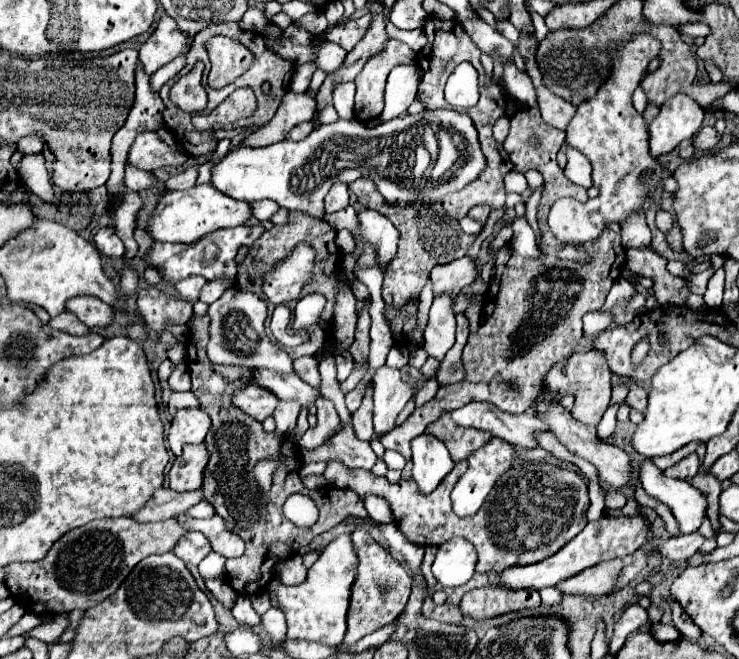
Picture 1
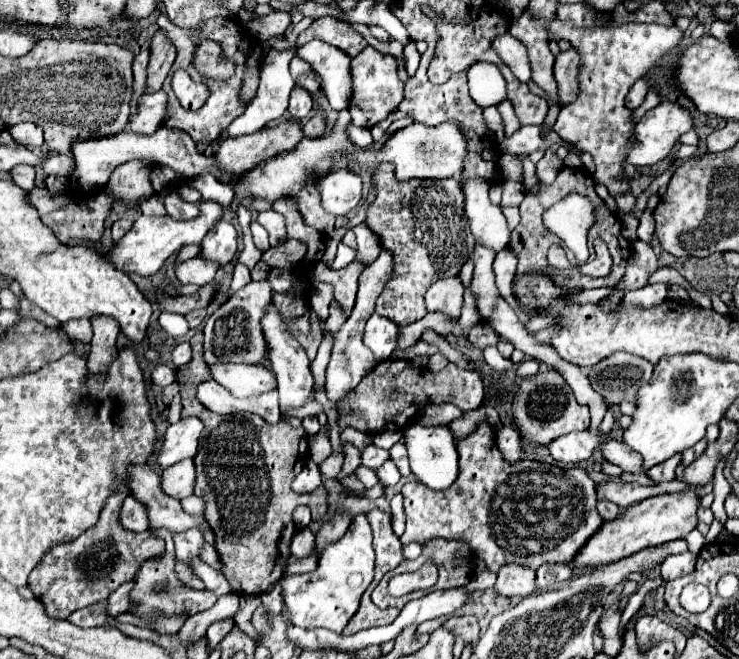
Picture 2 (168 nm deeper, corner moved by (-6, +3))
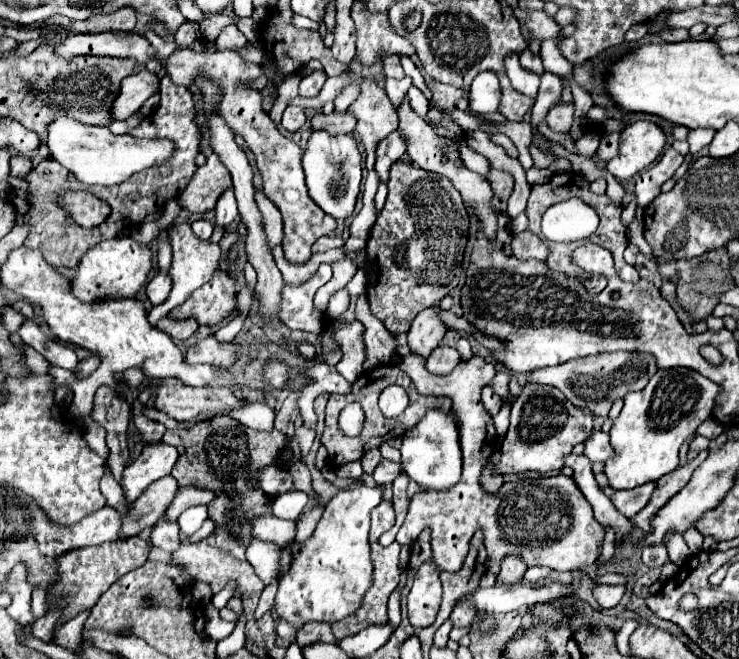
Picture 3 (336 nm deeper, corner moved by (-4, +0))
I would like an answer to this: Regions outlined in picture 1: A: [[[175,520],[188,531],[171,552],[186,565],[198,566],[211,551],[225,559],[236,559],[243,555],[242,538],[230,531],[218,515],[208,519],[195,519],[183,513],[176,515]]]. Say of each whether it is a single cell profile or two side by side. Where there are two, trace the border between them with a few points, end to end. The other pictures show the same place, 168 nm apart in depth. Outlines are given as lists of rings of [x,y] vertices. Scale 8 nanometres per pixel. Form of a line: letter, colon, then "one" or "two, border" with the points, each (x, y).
A: two, border (188, 530), (199, 531), (209, 542), (211, 550)

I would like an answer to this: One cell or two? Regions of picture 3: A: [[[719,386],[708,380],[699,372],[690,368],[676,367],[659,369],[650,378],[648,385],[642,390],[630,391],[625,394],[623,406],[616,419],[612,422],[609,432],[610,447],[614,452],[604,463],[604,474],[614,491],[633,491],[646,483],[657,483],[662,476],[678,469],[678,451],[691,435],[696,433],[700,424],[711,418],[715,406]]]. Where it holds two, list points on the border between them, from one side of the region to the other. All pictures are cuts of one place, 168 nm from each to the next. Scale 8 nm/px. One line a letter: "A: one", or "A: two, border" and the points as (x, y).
A: one

